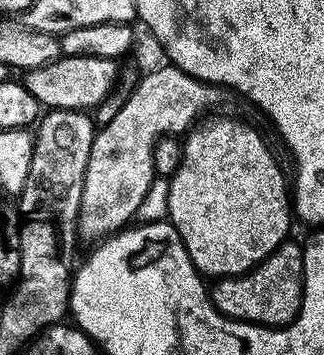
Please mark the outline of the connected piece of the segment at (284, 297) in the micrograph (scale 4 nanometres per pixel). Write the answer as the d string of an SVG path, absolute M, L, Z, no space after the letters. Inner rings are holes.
M294 240L283 242L282 247L271 258L238 278L223 278L212 286L214 306L218 313L236 322L250 322L253 326L285 328L290 326L302 311L304 296L304 249Z

